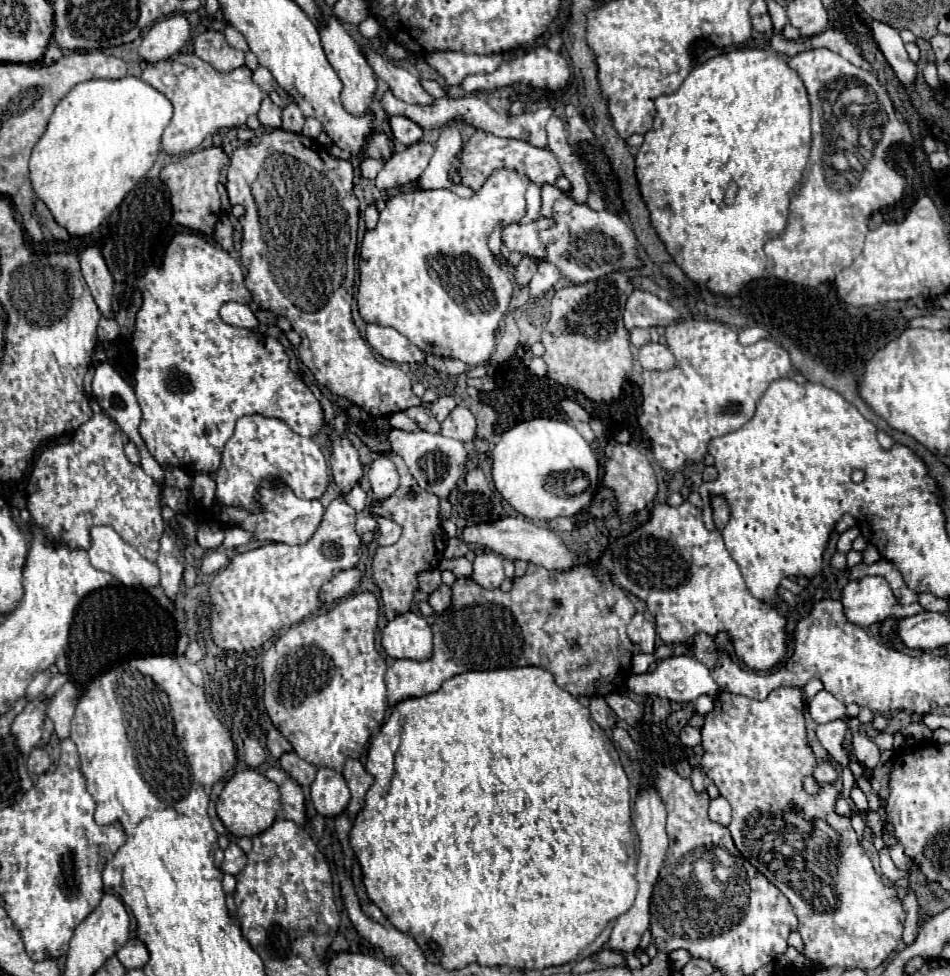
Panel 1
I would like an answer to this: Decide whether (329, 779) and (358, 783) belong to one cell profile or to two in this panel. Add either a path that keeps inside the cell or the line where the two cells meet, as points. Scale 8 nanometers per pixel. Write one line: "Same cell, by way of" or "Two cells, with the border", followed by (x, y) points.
Two cells, with the border (342, 772), (343, 777), (345, 778), (347, 785), (349, 786), (351, 794), (351, 798), (349, 804), (347, 805), (347, 810), (345, 813)

